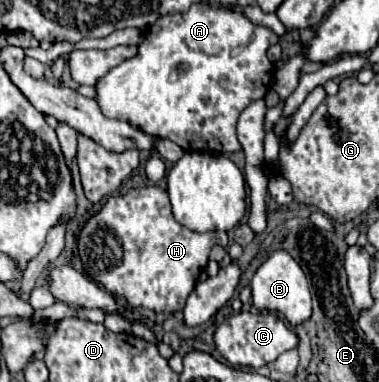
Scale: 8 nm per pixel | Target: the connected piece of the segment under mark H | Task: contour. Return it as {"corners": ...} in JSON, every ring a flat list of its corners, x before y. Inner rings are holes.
{"corners":[[146,185,130,189,126,195,110,197,102,209,82,225,78,233,76,253,82,259,84,273,102,285,108,293,114,293,114,297,126,299,128,307,144,307,160,315,170,315,178,309,184,309,188,295,194,291,196,279,208,263,210,249,218,243,228,243,228,235,224,231,196,233,186,229,172,215,166,189,160,189,158,185]]}

